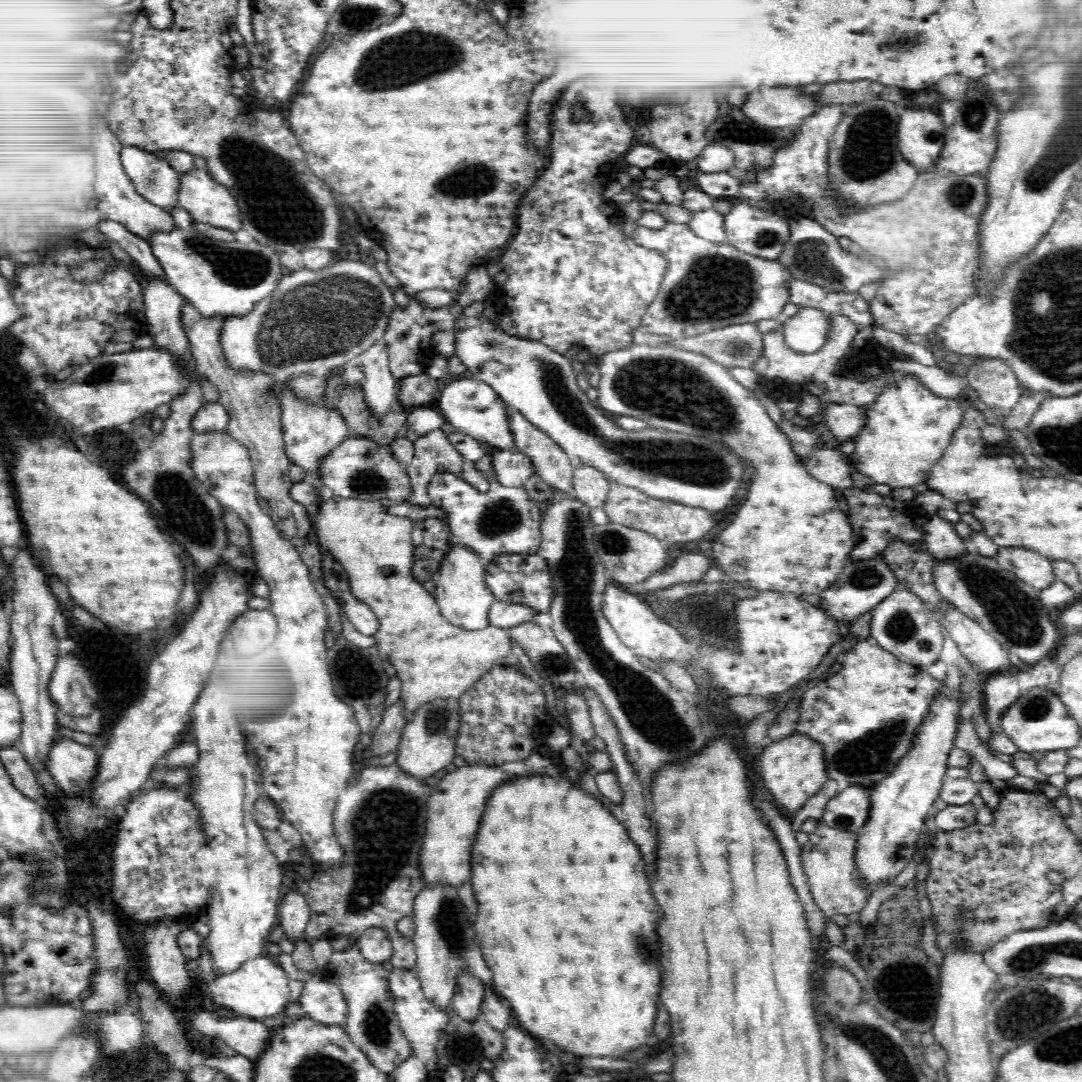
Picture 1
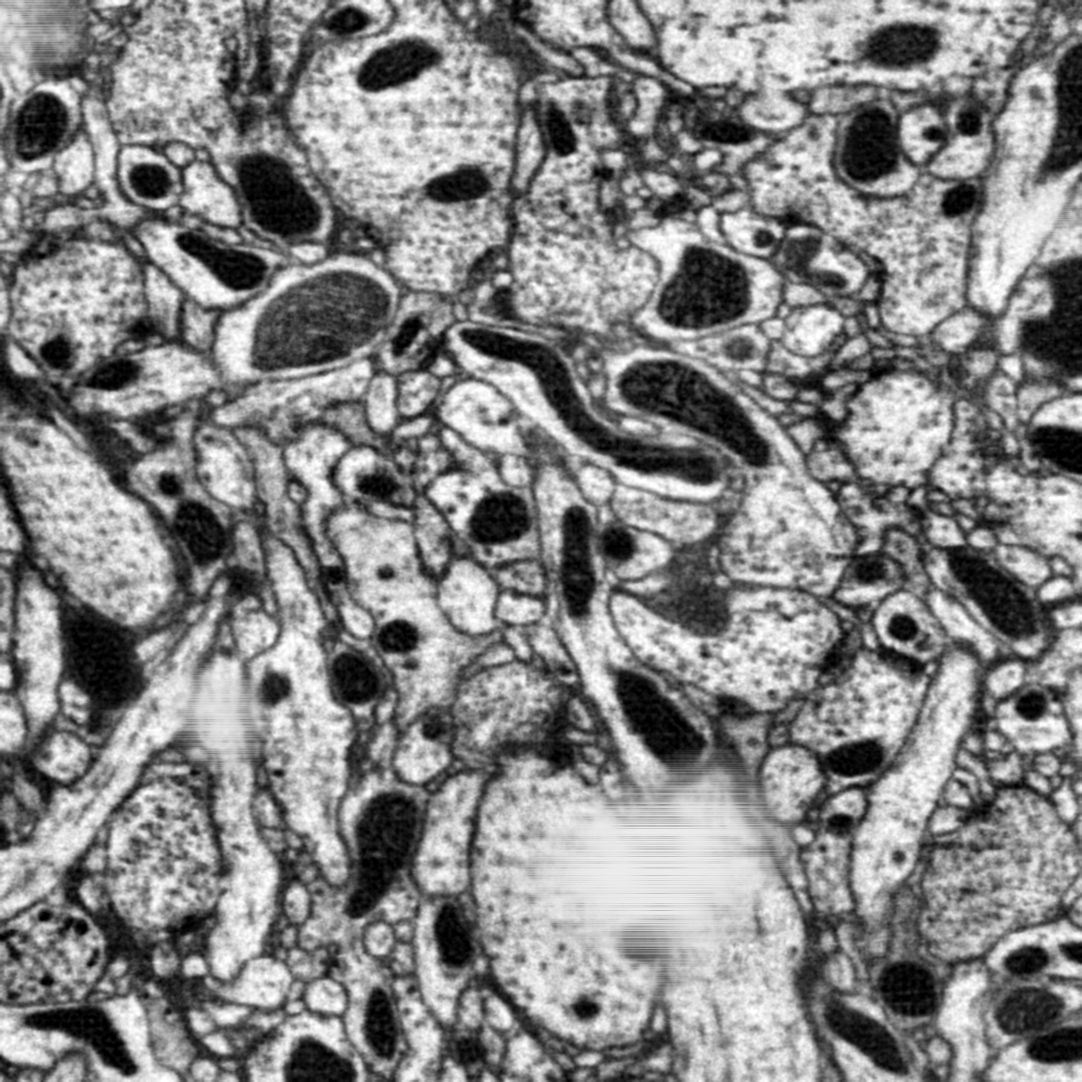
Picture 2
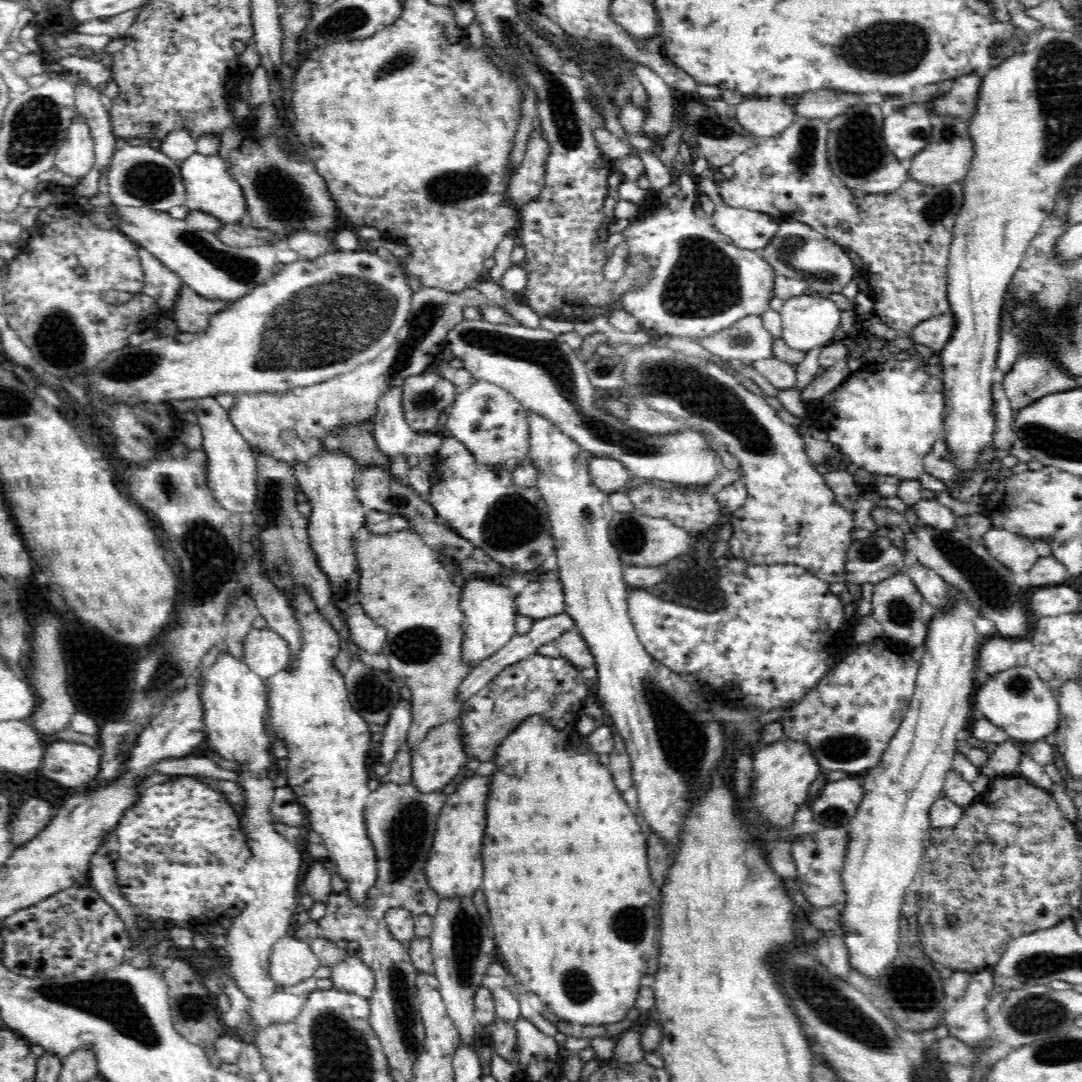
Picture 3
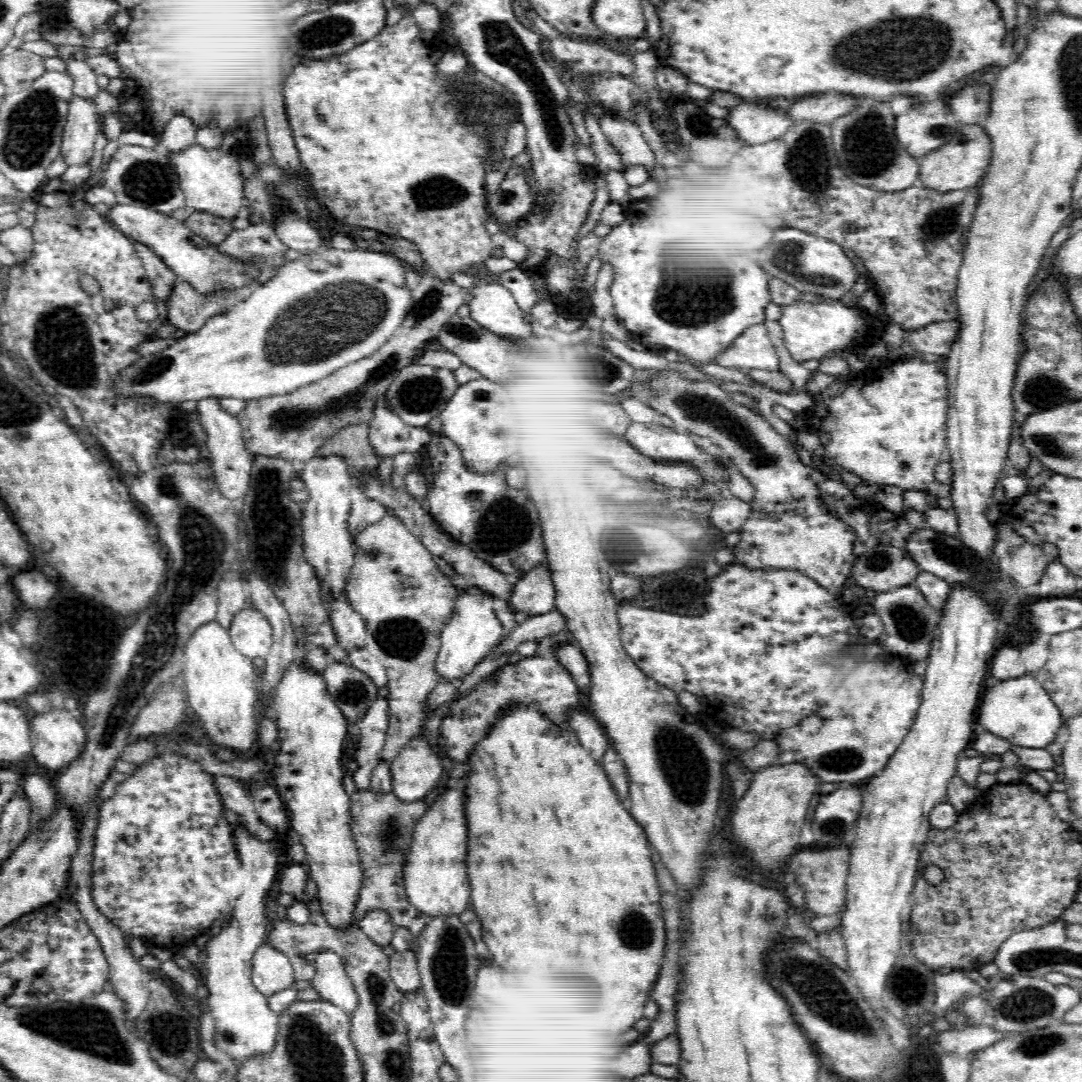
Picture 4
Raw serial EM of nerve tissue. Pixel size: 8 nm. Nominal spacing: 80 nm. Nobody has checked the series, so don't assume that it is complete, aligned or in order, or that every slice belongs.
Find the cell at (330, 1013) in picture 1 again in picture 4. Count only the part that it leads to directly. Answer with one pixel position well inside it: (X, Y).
(332, 982)

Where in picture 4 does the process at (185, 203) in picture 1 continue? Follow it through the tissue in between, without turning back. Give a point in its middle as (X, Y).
(211, 182)

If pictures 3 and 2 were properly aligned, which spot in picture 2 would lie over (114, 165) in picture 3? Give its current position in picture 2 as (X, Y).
(114, 164)

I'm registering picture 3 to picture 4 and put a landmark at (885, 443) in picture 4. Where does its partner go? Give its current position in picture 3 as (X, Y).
(879, 434)

